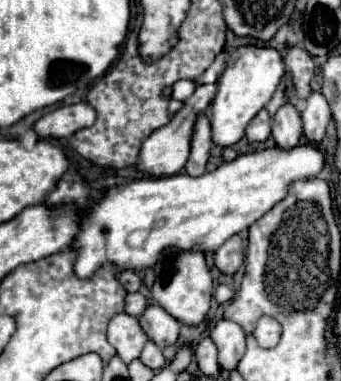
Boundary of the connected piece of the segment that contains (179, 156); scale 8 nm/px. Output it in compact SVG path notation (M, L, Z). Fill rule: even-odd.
M215 84L197 86L195 94L193 94L189 100L185 100L185 108L179 110L179 112L171 118L169 124L165 124L163 128L155 130L155 132L145 140L145 144L141 144L139 158L137 158L137 164L135 164L135 168L137 168L139 172L145 172L145 174L157 178L157 176L173 176L173 174L177 174L177 172L183 170L183 166L185 166L185 162L187 162L187 156L189 156L189 138L191 138L191 134L193 134L193 122L195 122L197 114L201 114L201 112L207 110L209 102L211 102L213 96L215 96L215 90L217 90Z

